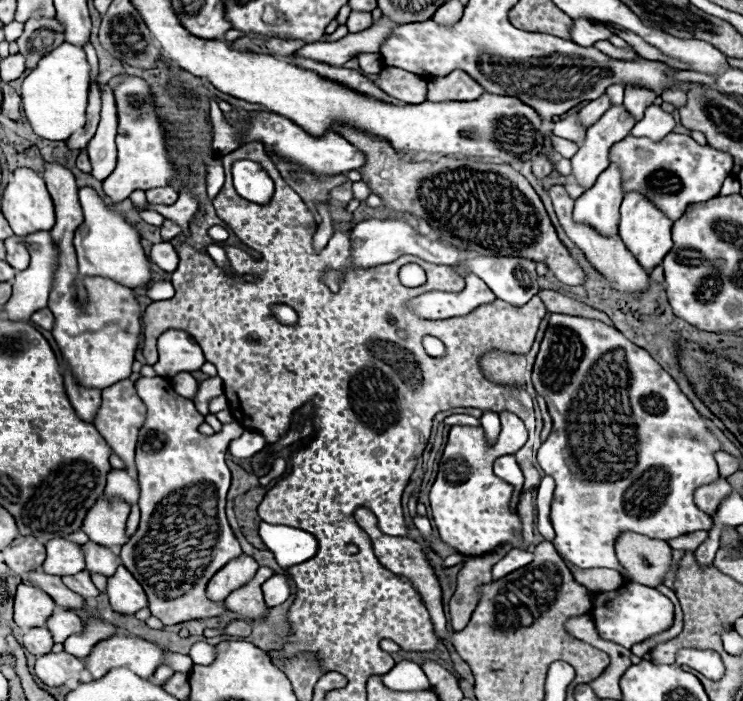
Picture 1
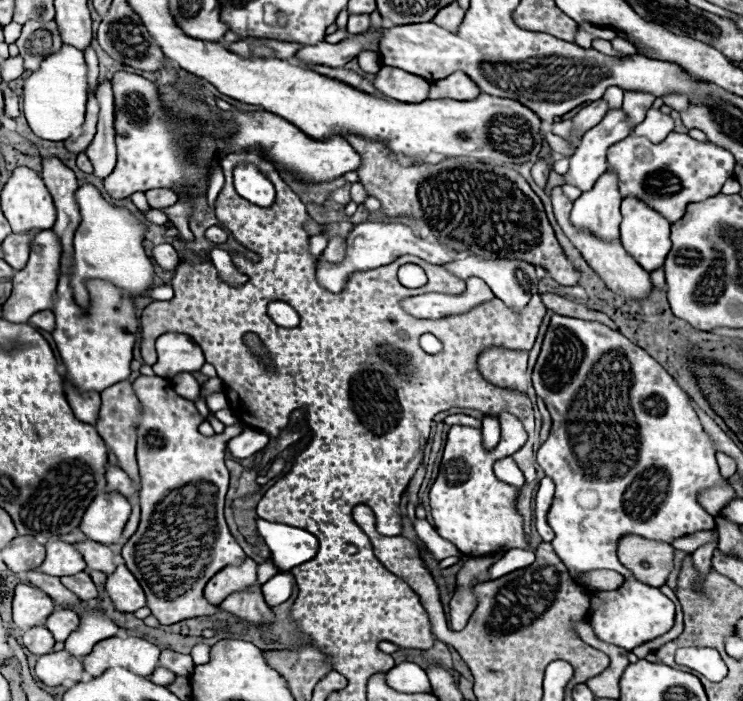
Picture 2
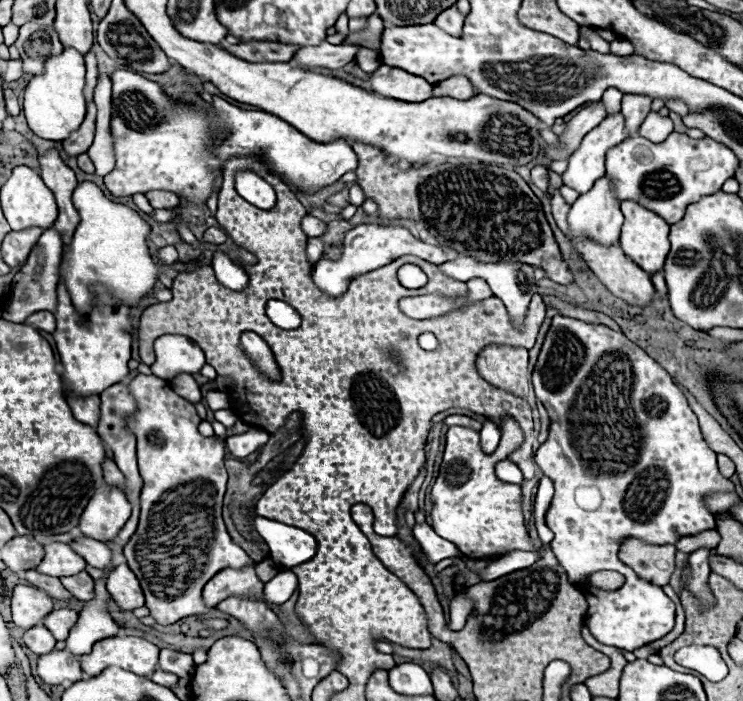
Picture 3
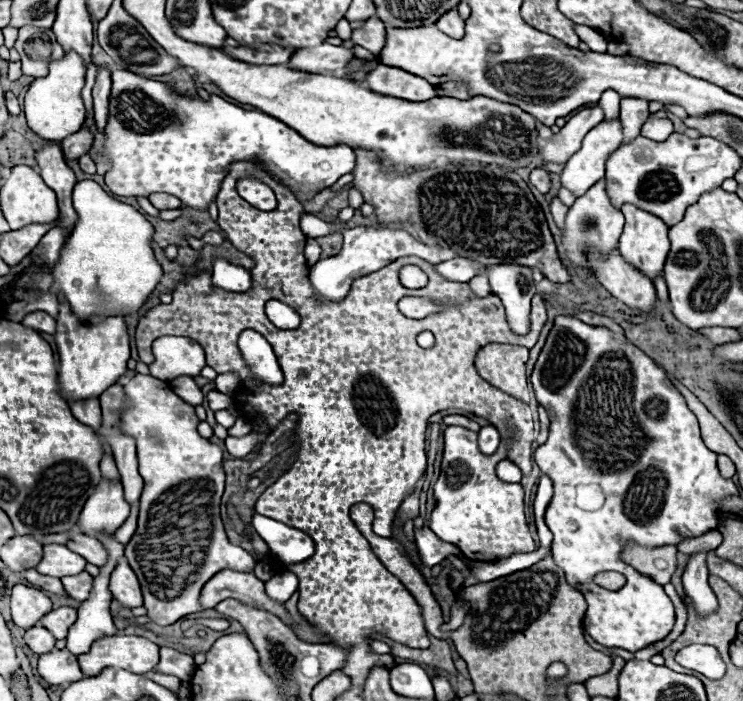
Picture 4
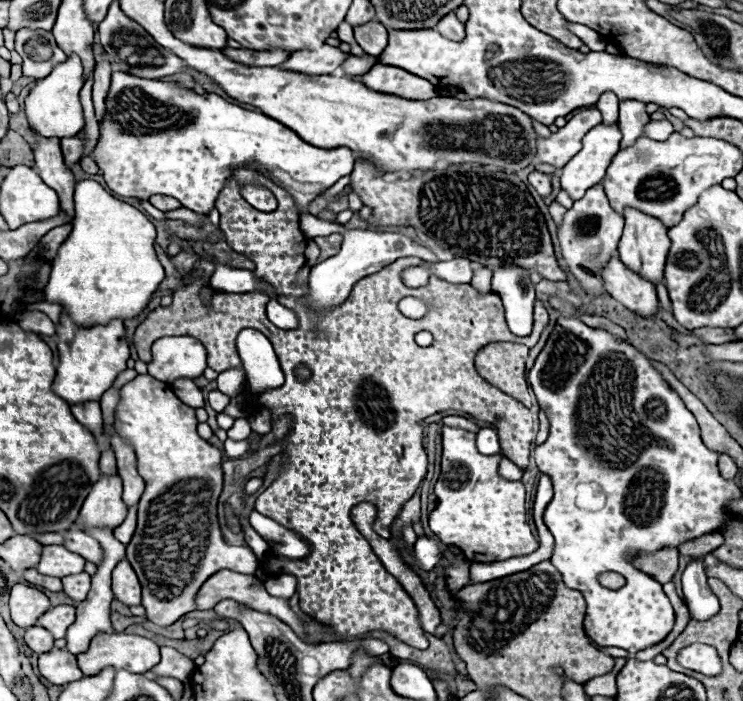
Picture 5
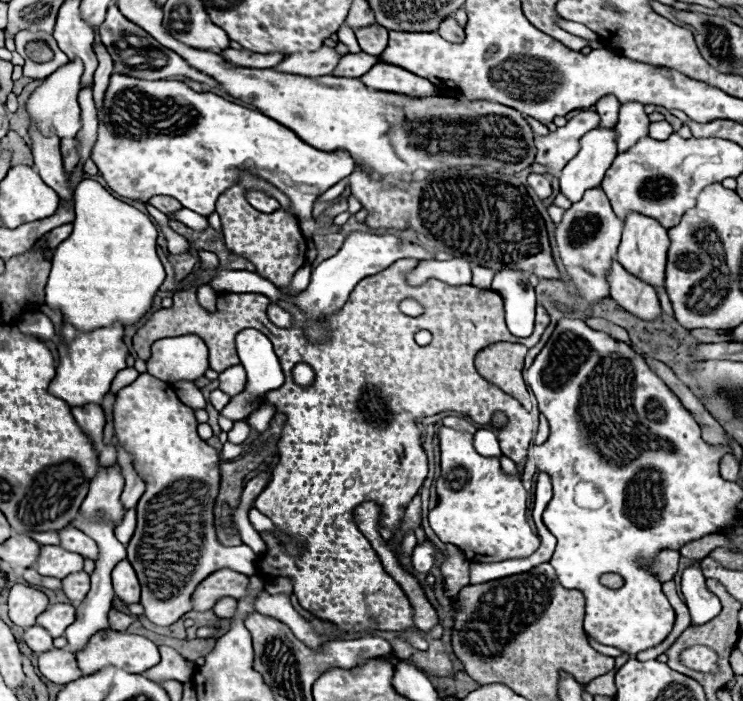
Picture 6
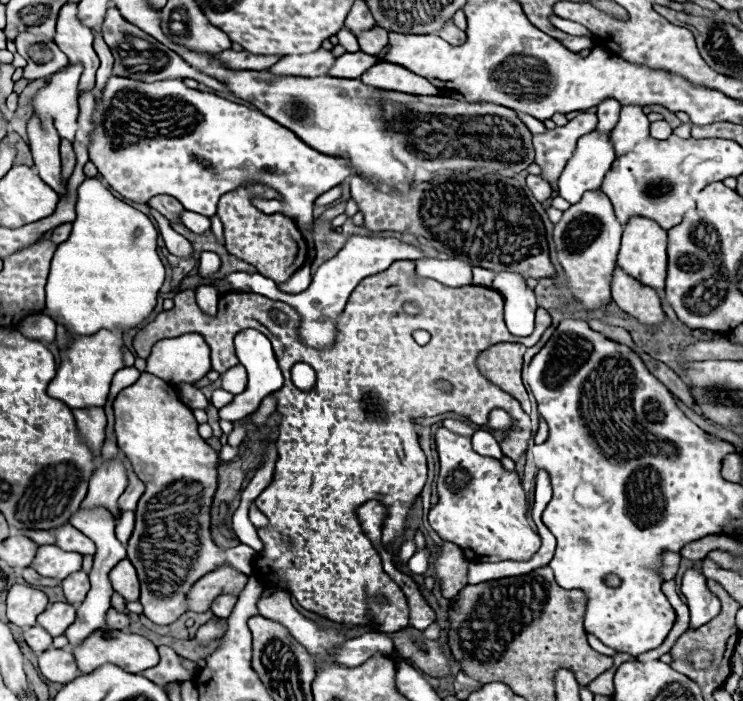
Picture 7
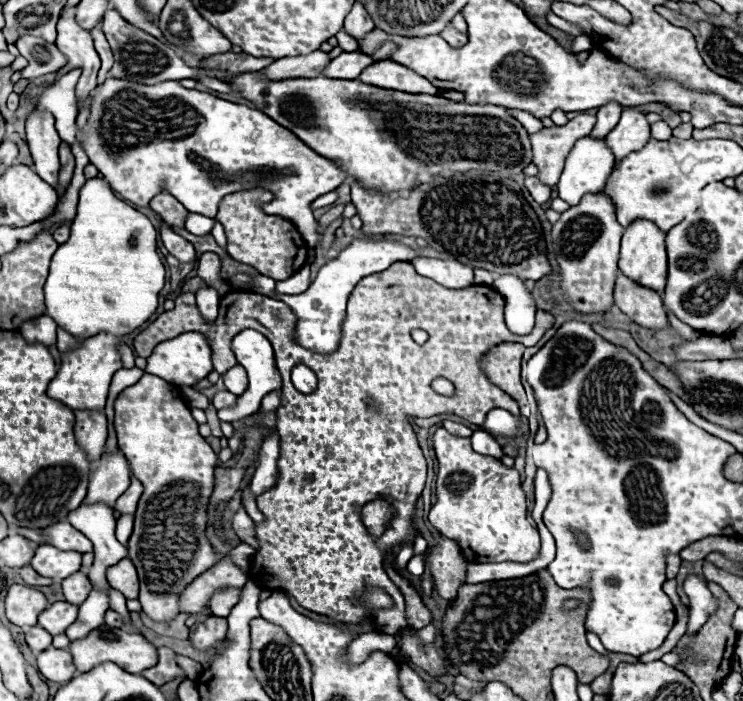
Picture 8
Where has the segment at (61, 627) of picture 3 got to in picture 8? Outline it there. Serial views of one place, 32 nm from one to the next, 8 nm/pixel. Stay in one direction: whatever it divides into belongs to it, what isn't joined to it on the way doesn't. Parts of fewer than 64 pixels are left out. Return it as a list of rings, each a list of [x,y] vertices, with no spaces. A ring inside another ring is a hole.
[[[54,602],[50,604],[40,616],[38,616],[38,626],[48,630],[52,636],[62,634],[78,616],[78,608],[68,602]]]

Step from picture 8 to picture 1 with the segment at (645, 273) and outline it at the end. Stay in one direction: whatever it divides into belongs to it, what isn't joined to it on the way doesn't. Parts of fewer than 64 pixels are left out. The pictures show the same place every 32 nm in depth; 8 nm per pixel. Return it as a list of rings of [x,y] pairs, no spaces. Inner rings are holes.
[[[626,192],[624,194],[624,202],[620,206],[620,216],[622,218],[620,218],[618,228],[620,228],[620,236],[622,236],[624,244],[628,246],[628,250],[636,256],[636,260],[644,268],[658,266],[672,248],[670,228],[672,228],[674,220],[664,216],[664,212],[660,212],[660,208],[656,208],[652,202],[644,200],[644,196],[640,196],[640,192]]]

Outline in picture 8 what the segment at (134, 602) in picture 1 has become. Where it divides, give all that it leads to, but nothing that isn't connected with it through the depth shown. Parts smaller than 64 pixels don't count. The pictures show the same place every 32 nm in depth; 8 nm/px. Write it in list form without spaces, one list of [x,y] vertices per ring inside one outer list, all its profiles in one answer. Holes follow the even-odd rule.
[[[124,558],[118,564],[114,564],[112,568],[108,568],[106,572],[108,582],[112,588],[116,588],[118,592],[122,592],[128,600],[136,600],[138,598],[138,574],[134,564]]]

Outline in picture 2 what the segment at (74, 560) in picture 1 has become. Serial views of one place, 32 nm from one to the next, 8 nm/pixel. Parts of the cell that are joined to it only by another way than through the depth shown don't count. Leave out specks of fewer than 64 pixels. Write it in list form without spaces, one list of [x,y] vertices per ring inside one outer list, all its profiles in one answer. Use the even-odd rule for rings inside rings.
[[[52,540],[46,544],[46,560],[40,566],[40,572],[50,576],[74,576],[86,568],[80,552],[62,540]]]

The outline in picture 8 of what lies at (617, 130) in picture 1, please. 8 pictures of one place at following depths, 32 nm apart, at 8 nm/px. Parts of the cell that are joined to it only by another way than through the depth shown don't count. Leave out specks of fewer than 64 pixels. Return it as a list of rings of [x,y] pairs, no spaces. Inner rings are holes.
[[[584,136],[576,142],[566,158],[564,172],[558,182],[558,196],[570,206],[578,204],[584,194],[600,192],[612,172],[614,156],[604,140]]]

